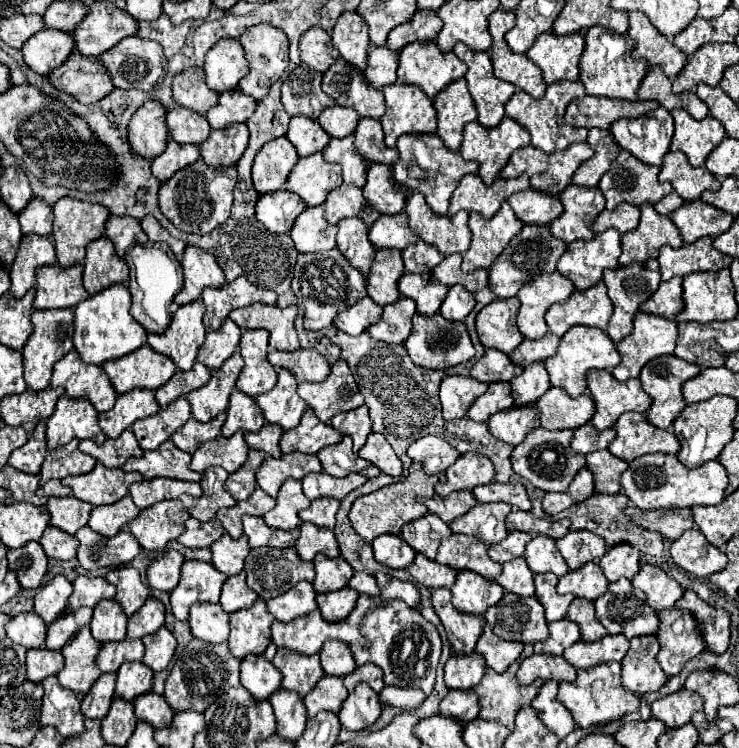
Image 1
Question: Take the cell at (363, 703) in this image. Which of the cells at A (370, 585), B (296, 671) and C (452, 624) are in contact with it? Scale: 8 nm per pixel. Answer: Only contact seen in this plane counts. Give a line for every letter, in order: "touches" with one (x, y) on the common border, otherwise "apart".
A: apart
B: apart
C: apart

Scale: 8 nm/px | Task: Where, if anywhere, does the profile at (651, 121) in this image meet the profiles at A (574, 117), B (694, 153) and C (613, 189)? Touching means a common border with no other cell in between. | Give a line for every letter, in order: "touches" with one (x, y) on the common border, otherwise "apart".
A: touches (633, 118)
B: touches (673, 129)
C: touches (639, 159)

